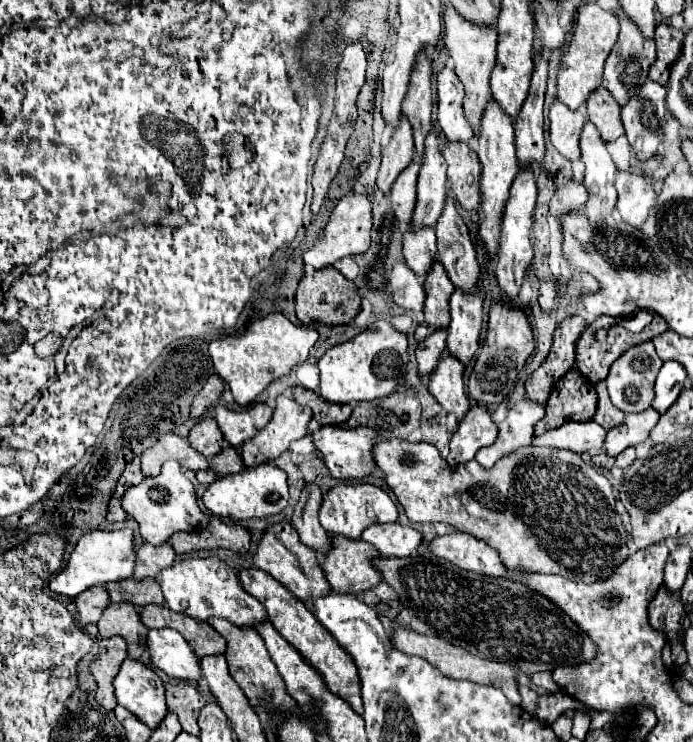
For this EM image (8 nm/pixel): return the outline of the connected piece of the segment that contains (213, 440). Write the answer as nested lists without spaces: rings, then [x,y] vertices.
[[[205,418],[205,420],[197,422],[191,428],[187,440],[197,452],[201,452],[207,458],[213,458],[223,448],[223,434],[221,434],[215,418]]]

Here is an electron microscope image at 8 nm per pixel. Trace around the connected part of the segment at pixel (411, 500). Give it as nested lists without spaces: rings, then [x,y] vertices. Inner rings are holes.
[[[393,438],[373,446],[373,460],[383,470],[387,486],[393,490],[411,522],[445,522],[467,532],[495,548],[509,570],[521,568],[525,572],[559,574],[575,582],[595,584],[607,580],[629,556],[629,534],[615,508],[617,500],[611,482],[575,452],[525,446],[511,456],[501,458],[491,470],[481,468],[475,460],[453,470],[439,456],[435,446]]]

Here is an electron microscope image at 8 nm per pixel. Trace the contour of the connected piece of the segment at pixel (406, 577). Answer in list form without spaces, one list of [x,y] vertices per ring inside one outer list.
[[[407,556],[407,558],[373,558],[373,566],[381,574],[381,578],[397,592],[399,602],[409,608],[419,620],[423,620],[437,636],[489,660],[499,662],[511,662],[525,674],[535,674],[541,670],[553,672],[553,668],[559,666],[577,666],[585,660],[593,660],[597,656],[597,644],[565,616],[565,612],[559,612],[557,604],[545,600],[539,592],[533,592],[527,584],[513,582],[509,578],[493,578],[493,576],[481,576],[477,572],[467,572],[457,568],[455,564],[439,558],[435,562],[429,562],[429,558],[421,556]]]

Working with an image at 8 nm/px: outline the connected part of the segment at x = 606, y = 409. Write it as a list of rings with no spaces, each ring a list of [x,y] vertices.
[[[597,382],[595,390],[597,390],[597,396],[599,396],[599,404],[597,404],[597,414],[595,414],[593,420],[597,424],[601,424],[605,430],[615,428],[617,424],[621,424],[621,420],[625,418],[625,414],[611,404],[607,388],[605,388],[605,382]]]

